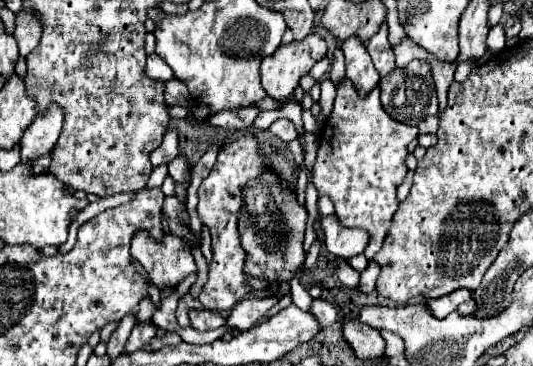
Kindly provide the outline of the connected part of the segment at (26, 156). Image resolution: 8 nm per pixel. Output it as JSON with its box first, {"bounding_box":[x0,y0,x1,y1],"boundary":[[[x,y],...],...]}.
{"bounding_box":[21,106,63,164],"boundary":[[[51,106],[45,116],[37,116],[21,138],[21,160],[31,164],[49,154],[61,134],[61,124],[63,110],[59,106]]]}

